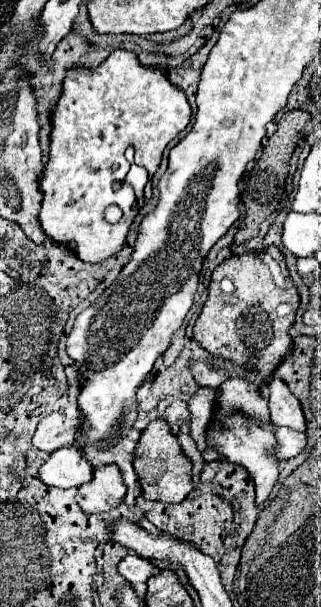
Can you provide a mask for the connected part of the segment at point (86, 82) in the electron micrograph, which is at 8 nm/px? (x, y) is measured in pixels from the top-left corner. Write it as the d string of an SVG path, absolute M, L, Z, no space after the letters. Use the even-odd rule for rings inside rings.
M113 51L95 71L81 67L69 69L63 83L63 95L53 111L49 161L41 175L43 203L39 223L45 235L59 245L71 245L75 255L85 263L99 263L119 253L139 209L135 203L119 203L119 185L123 185L123 181L115 181L115 159L125 159L125 149L133 145L135 163L153 175L161 163L163 149L189 125L189 119L191 107L185 93L171 85L159 69L141 67L137 55L131 51ZM107 205L117 205L123 211L123 217L115 225L107 223L103 217Z

